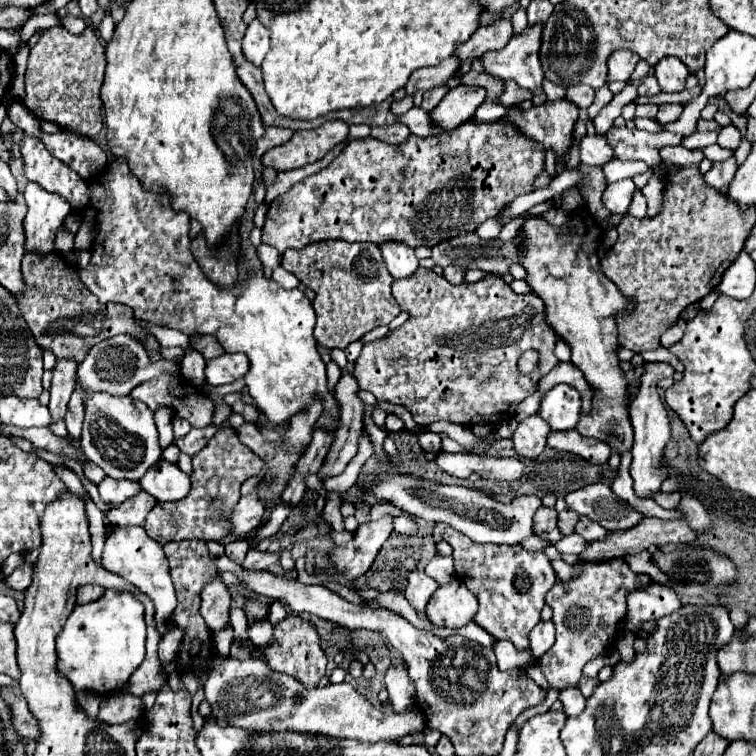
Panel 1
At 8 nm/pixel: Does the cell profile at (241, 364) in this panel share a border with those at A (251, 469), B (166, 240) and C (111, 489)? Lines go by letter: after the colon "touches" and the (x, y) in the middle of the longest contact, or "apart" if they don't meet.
A: apart
B: touches (246, 355)
C: apart

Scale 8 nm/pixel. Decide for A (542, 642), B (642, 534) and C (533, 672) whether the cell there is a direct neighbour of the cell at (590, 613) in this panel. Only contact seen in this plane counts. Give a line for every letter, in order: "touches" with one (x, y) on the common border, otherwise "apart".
A: touches (553, 643)
B: touches (602, 561)
C: touches (542, 673)

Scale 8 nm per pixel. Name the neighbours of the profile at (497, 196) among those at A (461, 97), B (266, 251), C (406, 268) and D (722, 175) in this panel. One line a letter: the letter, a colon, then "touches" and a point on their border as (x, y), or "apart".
A: touches (460, 124)
B: touches (273, 246)
C: touches (397, 242)
D: apart

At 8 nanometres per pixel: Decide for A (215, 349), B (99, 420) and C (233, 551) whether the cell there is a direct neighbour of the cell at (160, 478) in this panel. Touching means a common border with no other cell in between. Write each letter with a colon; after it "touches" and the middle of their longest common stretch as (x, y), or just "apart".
A: apart
B: touches (148, 469)
C: apart

